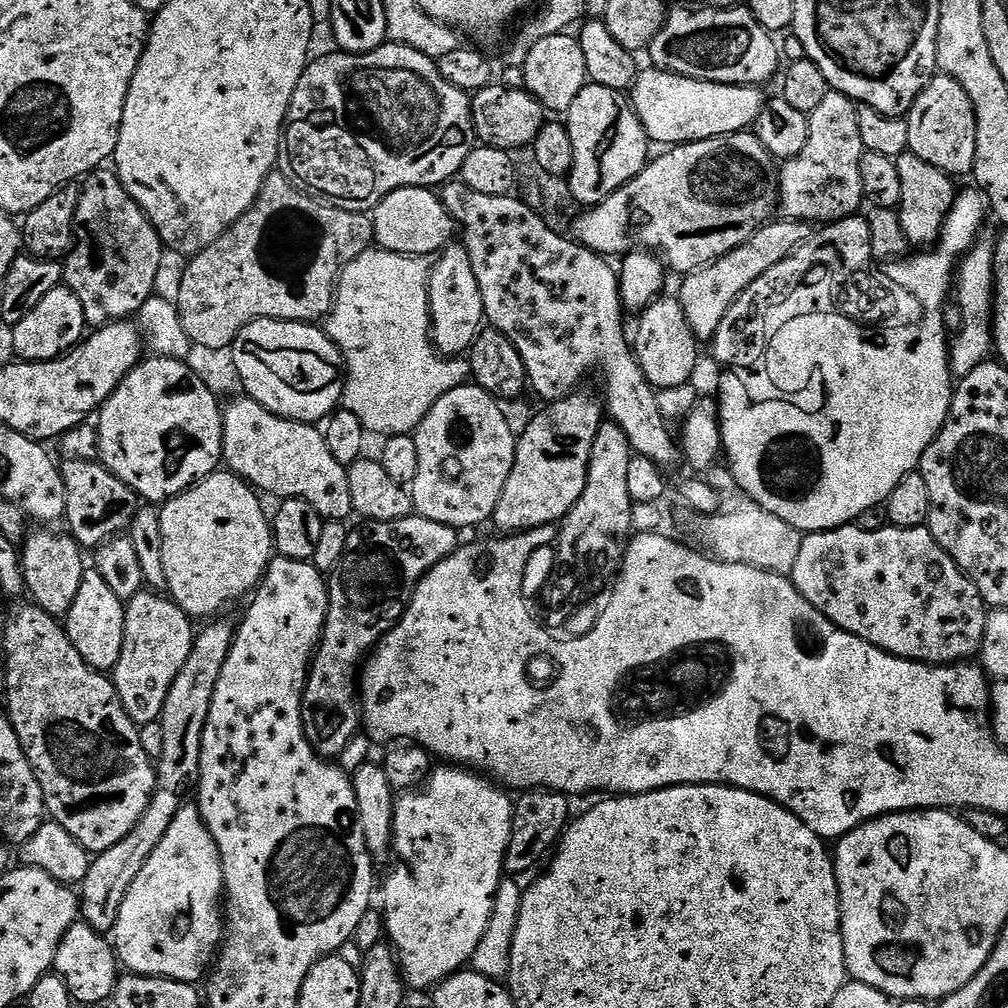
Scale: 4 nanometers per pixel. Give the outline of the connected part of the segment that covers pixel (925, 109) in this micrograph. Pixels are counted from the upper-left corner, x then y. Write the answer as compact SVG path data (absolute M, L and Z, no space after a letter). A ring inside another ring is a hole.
M943 74L933 76L912 103L906 119L909 153L951 178L967 177L971 173L976 161L976 115L966 90L962 90L954 78Z

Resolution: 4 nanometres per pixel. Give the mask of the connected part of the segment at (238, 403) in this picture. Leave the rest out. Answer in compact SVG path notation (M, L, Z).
M247 398L234 401L229 408L227 405L222 415L222 460L240 479L280 500L310 502L325 520L347 521L353 515L347 467L330 454L330 446L326 446L326 438L319 427L276 416Z

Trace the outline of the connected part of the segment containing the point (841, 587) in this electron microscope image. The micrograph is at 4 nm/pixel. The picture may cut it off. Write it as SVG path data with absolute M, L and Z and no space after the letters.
M845 526L829 532L807 533L800 541L798 562L794 562L790 579L802 598L826 614L830 622L891 656L929 664L959 664L979 657L984 647L989 609L974 582L970 582L954 558L934 542L927 526L889 526L873 532Z

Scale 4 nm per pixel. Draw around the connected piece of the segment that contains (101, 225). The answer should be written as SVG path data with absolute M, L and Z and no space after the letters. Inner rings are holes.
M97 170L83 181L72 233L76 241L63 261L63 283L71 292L78 294L78 302L82 302L85 325L95 330L106 324L124 322L135 317L141 306L157 291L156 279L160 276L160 263L166 257L166 249L160 241L156 227L148 221L147 214L141 210L138 202L130 198L115 171Z

